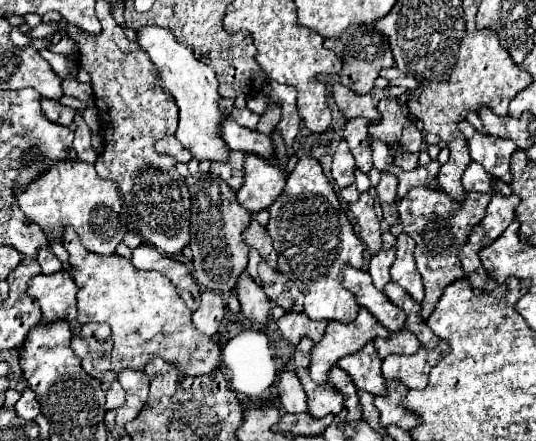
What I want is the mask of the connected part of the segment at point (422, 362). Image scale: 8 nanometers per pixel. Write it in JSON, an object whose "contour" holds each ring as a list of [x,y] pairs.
{"contour":[[[439,341],[439,347],[431,353],[417,353],[411,357],[389,355],[383,361],[383,377],[387,381],[399,381],[407,389],[425,389],[429,383],[429,371],[449,353],[449,343]]]}

